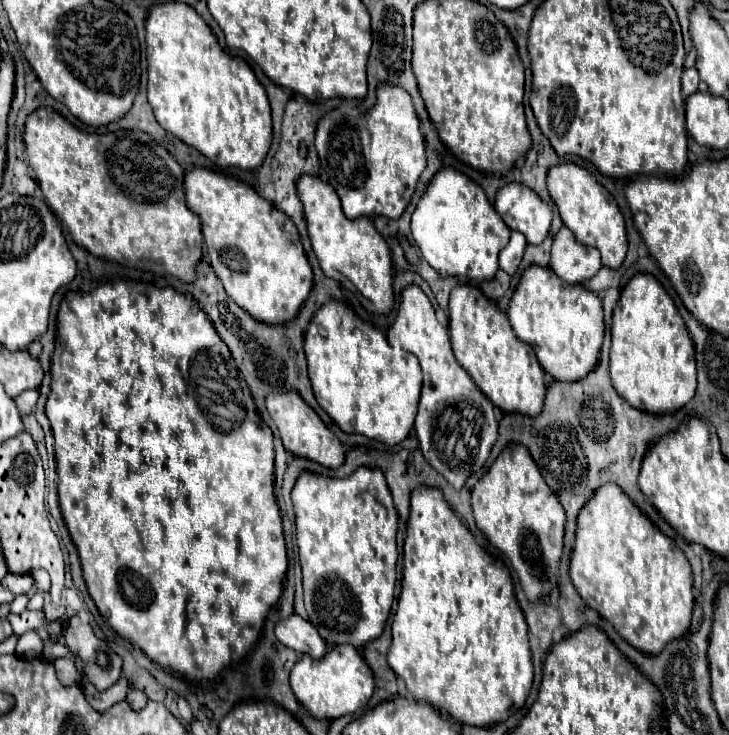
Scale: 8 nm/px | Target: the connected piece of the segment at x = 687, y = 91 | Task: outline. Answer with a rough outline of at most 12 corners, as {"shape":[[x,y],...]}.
{"shape":[[696,68],[682,74],[682,94],[690,96],[700,88],[700,74]]}

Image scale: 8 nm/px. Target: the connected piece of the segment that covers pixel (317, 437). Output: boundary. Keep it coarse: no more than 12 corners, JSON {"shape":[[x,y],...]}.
{"shape":[[298,392],[266,396],[286,450],[328,468],[340,440]]}

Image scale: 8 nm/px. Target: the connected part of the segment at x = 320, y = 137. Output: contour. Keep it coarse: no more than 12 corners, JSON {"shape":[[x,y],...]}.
{"shape":[[402,86],[316,126],[318,176],[350,220],[398,218],[426,166]]}

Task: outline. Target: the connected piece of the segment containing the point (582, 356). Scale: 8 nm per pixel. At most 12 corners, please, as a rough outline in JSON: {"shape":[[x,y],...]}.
{"shape":[[530,266],[508,320],[560,382],[594,370],[598,294]]}

